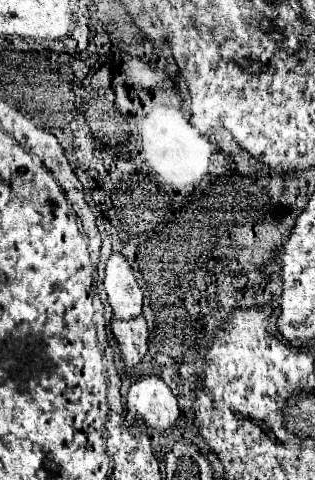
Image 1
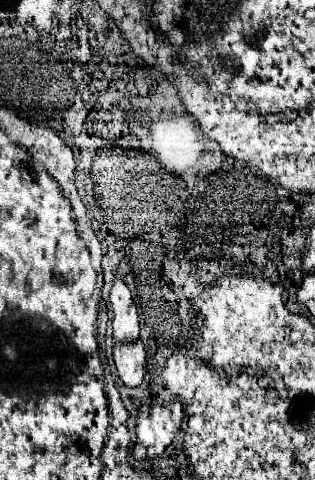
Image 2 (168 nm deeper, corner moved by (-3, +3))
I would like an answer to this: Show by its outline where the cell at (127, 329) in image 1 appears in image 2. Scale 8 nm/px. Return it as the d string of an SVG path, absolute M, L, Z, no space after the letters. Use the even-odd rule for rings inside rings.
M141 339L133 343L115 343L113 347L113 361L117 367L117 373L121 381L129 387L135 387L143 381L143 375L147 371L147 351L141 343Z

